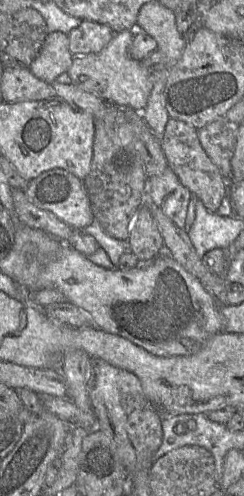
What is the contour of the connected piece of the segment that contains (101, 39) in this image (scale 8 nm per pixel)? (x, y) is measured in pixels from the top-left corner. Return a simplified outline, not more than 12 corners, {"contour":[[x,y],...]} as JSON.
{"contour":[[82,20],[68,33],[73,56],[98,53],[114,34]]}

